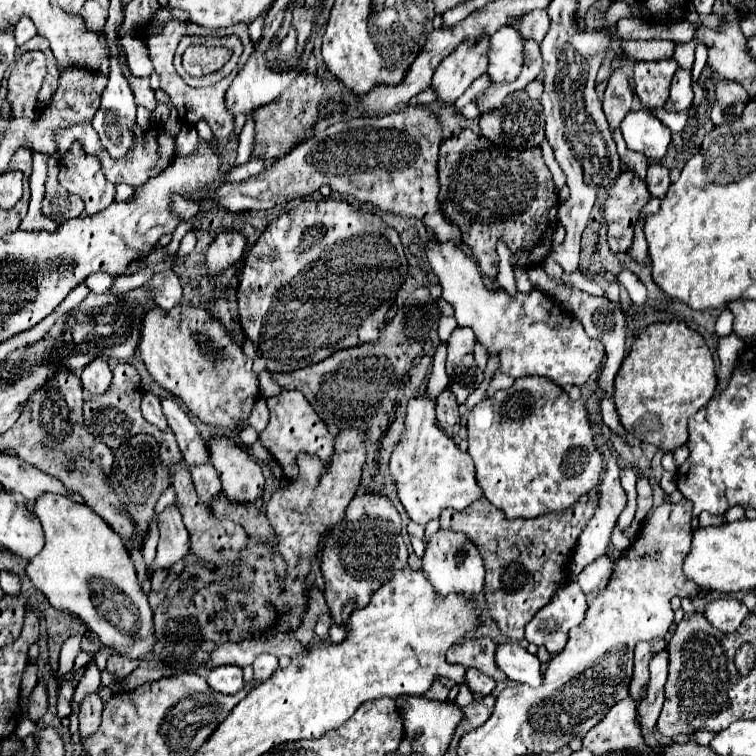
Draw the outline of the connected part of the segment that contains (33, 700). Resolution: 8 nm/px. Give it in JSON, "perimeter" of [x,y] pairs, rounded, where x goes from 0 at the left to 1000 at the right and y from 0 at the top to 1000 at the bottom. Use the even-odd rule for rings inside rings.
{"perimeter":[[[45,909],[40,919],[40,935],[37,935],[37,948],[48,956],[58,943],[63,940],[63,909]]]}

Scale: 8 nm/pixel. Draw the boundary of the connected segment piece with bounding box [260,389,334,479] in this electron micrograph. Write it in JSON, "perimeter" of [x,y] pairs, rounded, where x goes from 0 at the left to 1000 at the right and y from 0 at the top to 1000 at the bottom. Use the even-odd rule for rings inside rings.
{"perimeter":[[[373,515],[370,522],[354,528],[354,541],[357,541],[357,557],[354,557],[354,565],[344,573],[344,583],[365,604],[368,615],[373,618],[373,623],[381,634],[392,634],[392,628],[394,628],[392,604],[397,599],[418,602],[429,612],[434,612],[439,607],[442,578],[437,575],[431,560],[421,552],[421,546],[413,541],[407,528],[397,517]]]}

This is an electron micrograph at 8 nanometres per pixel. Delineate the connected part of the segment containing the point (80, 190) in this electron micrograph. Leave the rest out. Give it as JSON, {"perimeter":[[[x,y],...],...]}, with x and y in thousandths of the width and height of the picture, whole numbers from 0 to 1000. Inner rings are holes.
{"perimeter":[[[98,189],[90,205],[79,213],[77,242],[87,253],[108,261],[114,284],[124,284],[151,266],[151,242],[138,234],[132,213],[114,205],[103,189]]]}

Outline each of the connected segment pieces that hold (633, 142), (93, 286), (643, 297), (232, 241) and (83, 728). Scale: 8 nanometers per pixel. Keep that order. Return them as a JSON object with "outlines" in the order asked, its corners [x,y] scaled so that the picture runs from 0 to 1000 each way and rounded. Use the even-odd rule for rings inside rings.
{"outlines":[[[[857,144],[833,147],[825,155],[820,171],[831,197],[852,202],[854,210],[860,213],[876,210],[889,187],[886,171],[870,155],[865,155]]],[[[130,360],[119,364],[112,370],[112,376],[122,386],[127,389],[143,389],[146,388],[146,380],[149,374],[149,370],[151,366],[143,364],[142,361]]],[[[820,372],[829,382],[836,401],[848,405],[856,397],[854,380],[849,372]]],[[[291,306],[272,335],[275,361],[286,364],[294,356],[310,351],[325,329],[325,313],[317,306]]],[[[124,917],[124,919],[116,919],[108,930],[106,930],[106,978],[116,978],[122,970],[127,970],[127,964],[132,962],[132,948],[135,948],[135,927],[132,922]]]]}

